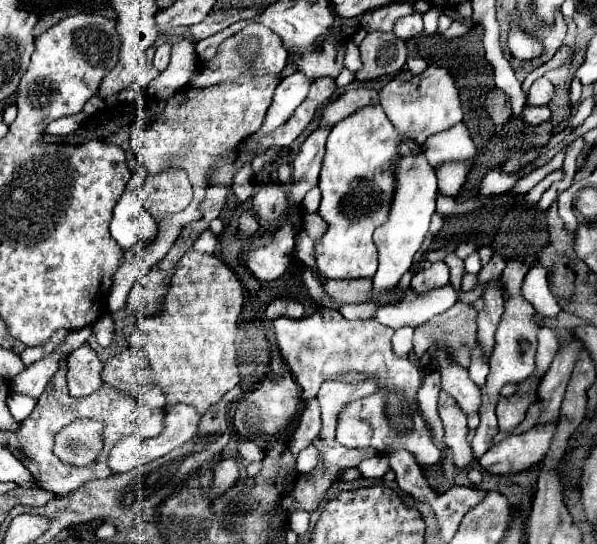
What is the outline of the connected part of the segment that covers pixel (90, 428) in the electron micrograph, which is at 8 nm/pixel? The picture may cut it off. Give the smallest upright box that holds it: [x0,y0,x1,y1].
[54,420,102,464]

